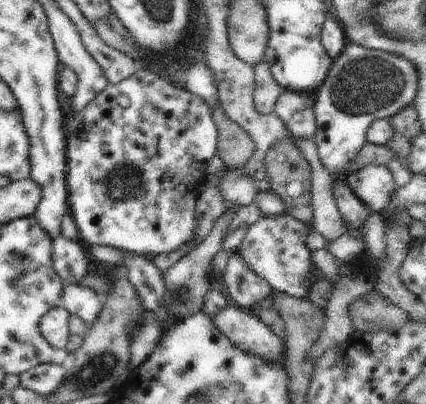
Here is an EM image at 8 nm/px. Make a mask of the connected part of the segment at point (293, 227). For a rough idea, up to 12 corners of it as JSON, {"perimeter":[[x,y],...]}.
{"perimeter":[[261,216],[236,251],[271,289],[303,299],[319,270],[312,225]]}

